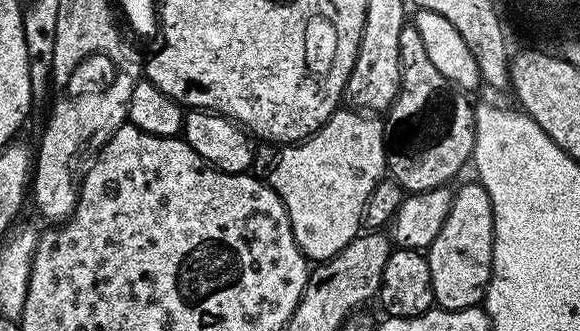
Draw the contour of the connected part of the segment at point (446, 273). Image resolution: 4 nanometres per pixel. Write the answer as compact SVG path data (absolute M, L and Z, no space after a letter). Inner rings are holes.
M478 181L464 185L451 196L451 208L441 233L426 248L429 273L433 273L436 304L444 311L478 307L491 283L491 258L495 248L495 218L489 193Z

